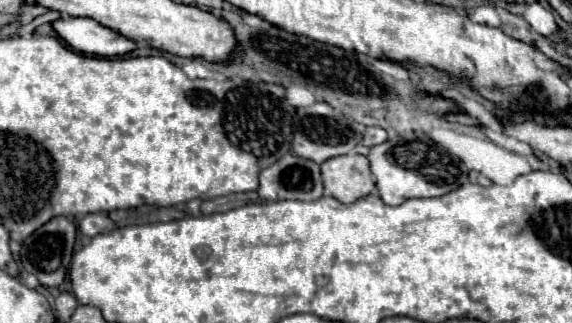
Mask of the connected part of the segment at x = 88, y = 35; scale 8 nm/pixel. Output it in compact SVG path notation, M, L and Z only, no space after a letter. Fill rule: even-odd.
M66 17L52 23L54 31L76 51L98 57L122 57L136 49L136 43L94 19Z

